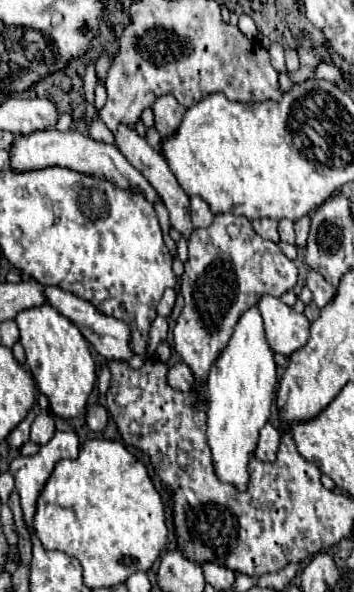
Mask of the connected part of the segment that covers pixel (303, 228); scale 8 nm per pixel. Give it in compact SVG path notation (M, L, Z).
M305 215L305 217L301 217L301 219L295 221L295 235L297 235L295 245L297 245L297 247L305 247L307 235L309 235L309 225L311 225L309 215Z

